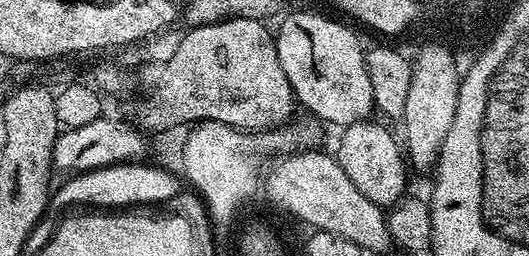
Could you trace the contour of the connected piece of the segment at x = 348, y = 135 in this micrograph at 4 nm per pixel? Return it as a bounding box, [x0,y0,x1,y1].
[334,119,408,207]

